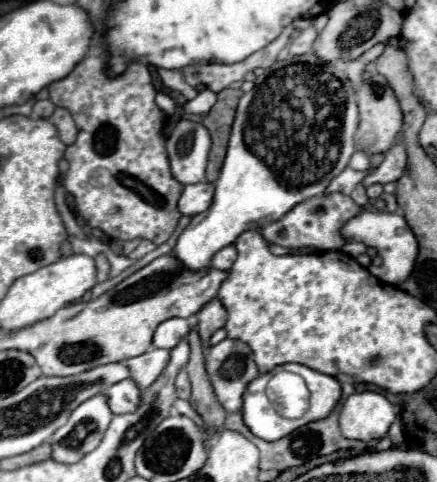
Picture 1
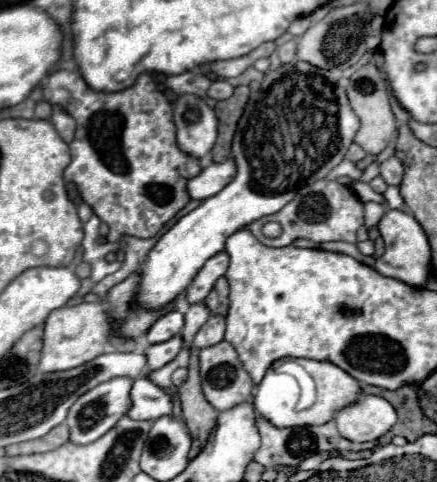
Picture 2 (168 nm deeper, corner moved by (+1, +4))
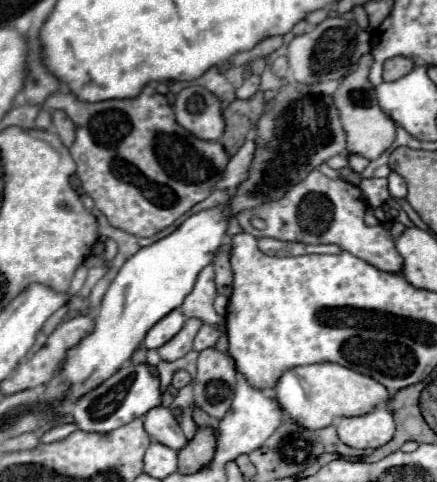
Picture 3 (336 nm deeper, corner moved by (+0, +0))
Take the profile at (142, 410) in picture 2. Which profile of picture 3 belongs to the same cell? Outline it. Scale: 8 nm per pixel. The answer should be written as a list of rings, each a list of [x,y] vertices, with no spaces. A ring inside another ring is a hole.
[[[154,406],[144,414],[144,428],[150,434],[152,440],[160,440],[162,444],[168,444],[170,448],[180,450],[188,440],[182,434],[182,428],[178,426],[176,416],[172,410],[164,406]]]

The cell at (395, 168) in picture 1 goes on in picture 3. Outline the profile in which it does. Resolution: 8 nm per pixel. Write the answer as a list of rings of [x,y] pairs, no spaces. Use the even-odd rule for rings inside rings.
[[[390,172],[388,176],[388,190],[392,194],[392,198],[404,198],[406,196],[406,182],[402,176],[398,176],[396,172]]]

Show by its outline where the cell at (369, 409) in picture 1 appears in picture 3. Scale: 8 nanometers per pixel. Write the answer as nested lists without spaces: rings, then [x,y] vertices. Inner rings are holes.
[[[378,404],[372,412],[356,418],[338,418],[338,438],[358,450],[374,450],[392,440],[396,424],[386,404]]]

